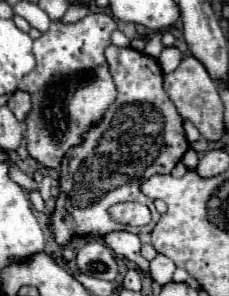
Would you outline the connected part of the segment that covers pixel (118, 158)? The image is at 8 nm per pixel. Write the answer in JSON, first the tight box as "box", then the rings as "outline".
{"box":[49,45,189,245],"outline":[[[115,45],[107,47],[105,57],[119,95],[115,105],[107,109],[103,121],[83,135],[79,147],[73,147],[65,155],[61,167],[61,193],[49,215],[49,229],[59,245],[69,245],[75,237],[103,239],[103,235],[111,231],[125,229],[111,221],[107,211],[121,201],[139,201],[151,209],[151,227],[133,229],[135,233],[151,233],[159,221],[159,213],[153,201],[141,193],[139,183],[157,173],[171,173],[189,149],[183,119],[163,89],[163,71],[157,59]]]}

